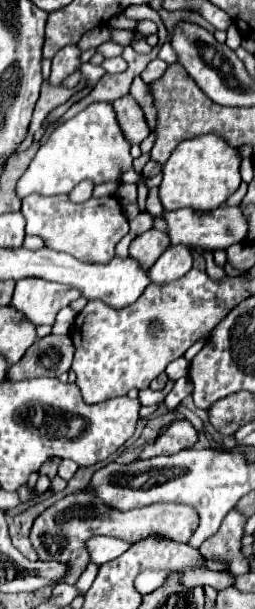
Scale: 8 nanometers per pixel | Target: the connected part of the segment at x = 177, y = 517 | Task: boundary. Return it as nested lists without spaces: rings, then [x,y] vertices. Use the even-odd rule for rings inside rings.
[[[89,489],[89,491],[67,495],[65,499],[49,507],[41,517],[37,517],[31,529],[31,543],[35,551],[39,553],[41,561],[59,561],[69,567],[69,571],[65,573],[63,579],[59,579],[59,583],[75,583],[91,561],[85,549],[85,543],[93,535],[109,535],[109,537],[131,541],[131,543],[137,543],[137,541],[143,541],[155,535],[161,539],[173,539],[177,543],[187,543],[189,537],[195,533],[197,525],[199,525],[199,515],[189,505],[161,503],[161,505],[149,505],[143,509],[119,511],[119,509],[107,507]]]

